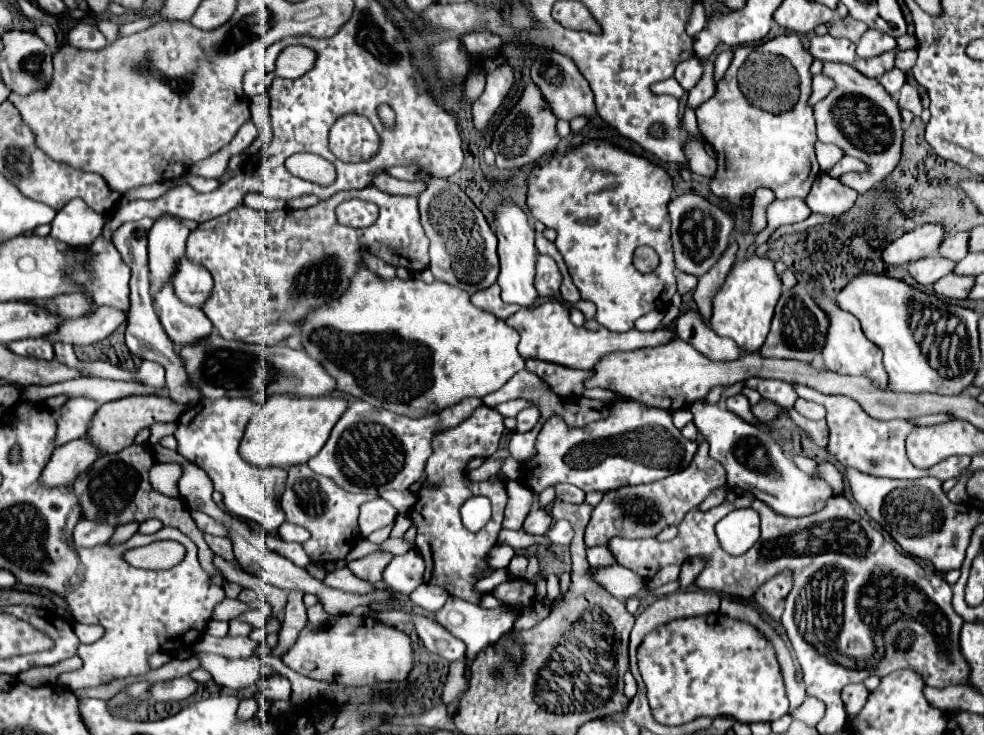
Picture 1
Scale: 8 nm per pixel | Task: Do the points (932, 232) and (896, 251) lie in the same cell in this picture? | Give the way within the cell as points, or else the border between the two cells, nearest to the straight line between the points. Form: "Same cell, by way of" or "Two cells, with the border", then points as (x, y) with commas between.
Same cell, by way of (915, 239)

